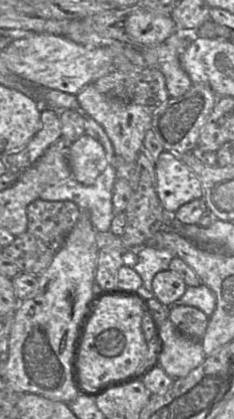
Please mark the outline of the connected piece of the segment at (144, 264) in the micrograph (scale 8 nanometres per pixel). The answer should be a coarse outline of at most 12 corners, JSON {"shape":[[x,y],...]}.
{"shape":[[142,246],[132,267],[151,295],[154,276],[176,257],[170,250]]}

